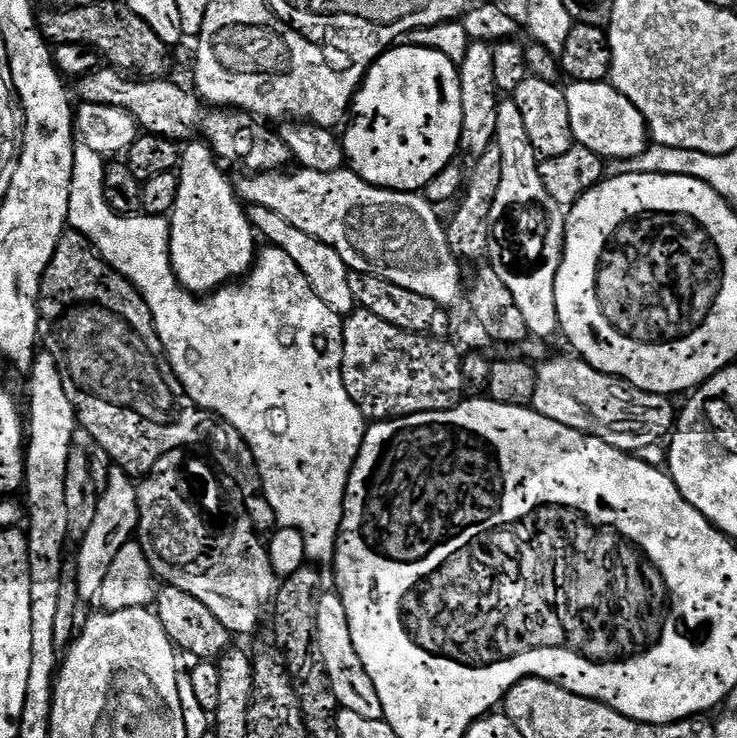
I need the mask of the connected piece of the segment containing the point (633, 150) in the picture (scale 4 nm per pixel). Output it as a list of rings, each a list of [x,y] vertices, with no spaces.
[[[577,80],[564,88],[564,97],[566,106],[570,109],[570,130],[575,143],[586,146],[586,150],[594,150],[594,154],[607,158],[609,161],[635,156],[637,152],[647,150],[650,143],[648,123],[642,118],[638,106],[634,106],[634,102],[630,102],[630,98],[626,98],[626,94],[622,94],[610,82]]]

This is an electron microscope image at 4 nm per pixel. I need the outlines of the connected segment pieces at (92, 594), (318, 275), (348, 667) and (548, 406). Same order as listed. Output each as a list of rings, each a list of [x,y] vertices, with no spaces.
[[[112,466],[109,469],[108,481],[105,484],[103,481],[102,484],[98,511],[94,513],[94,523],[78,541],[79,550],[74,558],[78,564],[79,598],[84,604],[97,599],[112,561],[122,546],[134,540],[140,527],[137,481],[119,466]]]
[[[252,204],[248,208],[248,220],[263,239],[264,236],[268,239],[265,241],[271,247],[286,250],[286,254],[290,254],[290,258],[294,258],[298,270],[302,270],[302,274],[306,274],[306,282],[310,282],[314,294],[318,294],[318,298],[322,298],[322,302],[326,302],[326,306],[330,306],[330,310],[334,310],[339,316],[346,318],[357,307],[354,294],[350,292],[350,282],[348,281],[350,270],[342,262],[340,255],[330,246],[326,246],[326,242],[305,234],[303,230],[298,230],[298,226],[290,226],[290,222],[286,222],[286,218],[282,218],[282,214],[274,214],[274,210],[266,210],[266,206]]]
[[[328,591],[321,595],[318,602],[318,640],[322,642],[322,658],[326,662],[326,674],[330,678],[334,698],[343,711],[362,714],[362,718],[382,720],[382,698],[378,698],[378,690],[374,690],[374,682],[370,682],[370,674],[366,674],[366,666],[362,666],[358,650],[354,650],[354,638],[350,638],[350,618],[346,618],[346,606],[339,594]]]
[[[553,355],[537,367],[530,405],[535,412],[633,454],[651,444],[660,444],[663,436],[665,439],[671,433],[678,412],[675,407],[672,409],[669,397],[638,390],[617,376],[602,374],[586,361],[568,356]]]

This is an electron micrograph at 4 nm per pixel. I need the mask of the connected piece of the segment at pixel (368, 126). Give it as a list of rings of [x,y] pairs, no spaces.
[[[413,44],[389,48],[368,67],[368,72],[364,75],[364,81],[356,89],[356,97],[352,99],[350,119],[347,124],[348,129],[342,132],[342,143],[344,158],[351,171],[357,172],[363,180],[379,188],[389,188],[395,192],[420,192],[428,185],[430,178],[434,178],[434,174],[438,174],[438,170],[442,170],[446,165],[453,163],[458,156],[460,131],[462,130],[462,90],[460,89],[459,67],[454,62],[450,62],[450,58],[446,58],[446,54],[438,54],[438,50],[419,48]]]

